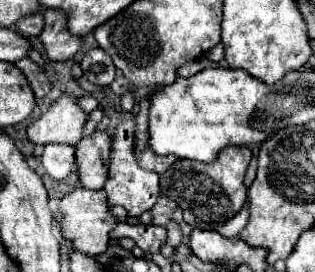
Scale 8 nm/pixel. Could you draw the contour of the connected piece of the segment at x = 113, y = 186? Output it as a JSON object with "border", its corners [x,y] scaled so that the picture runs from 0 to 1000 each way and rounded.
{"border":[[[422,441],[384,449],[365,485],[359,485],[359,522],[352,522],[352,581],[346,581],[346,647],[333,669],[333,706],[340,706],[340,750],[346,757],[390,757],[410,794],[448,794],[454,779],[479,772],[486,750],[498,743],[505,721],[505,647],[492,632],[467,632],[435,610],[429,574],[422,574]]]}

